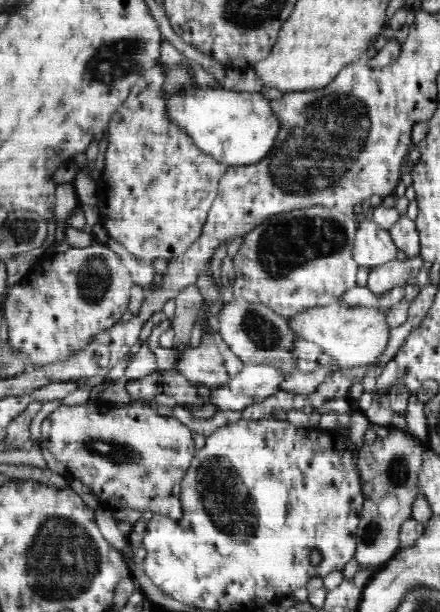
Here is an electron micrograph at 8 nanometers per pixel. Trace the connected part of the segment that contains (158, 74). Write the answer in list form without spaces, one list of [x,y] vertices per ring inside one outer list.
[[[149,69],[139,76],[123,108],[109,122],[105,170],[95,182],[97,207],[108,236],[123,244],[147,265],[151,265],[156,258],[170,260],[189,250],[201,234],[201,228],[209,216],[209,209],[217,198],[218,182],[229,168],[202,153],[185,132],[170,124],[165,112],[165,80],[166,75],[162,69]]]

